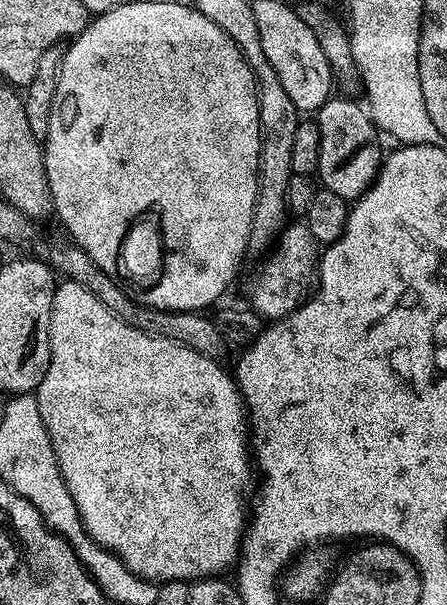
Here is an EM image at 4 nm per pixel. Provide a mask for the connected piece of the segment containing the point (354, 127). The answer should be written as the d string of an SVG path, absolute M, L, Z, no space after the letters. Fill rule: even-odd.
M330 96L325 102L322 109L317 110L315 120L319 129L319 167L316 176L321 177L320 184L326 189L335 191L335 195L339 195L344 201L350 203L357 200L358 197L369 190L373 180L376 179L377 173L381 170L381 162L383 160L383 152L381 153L381 145L377 142L379 138L379 130L373 123L373 118L366 106L361 105L357 101L348 101L345 97Z

